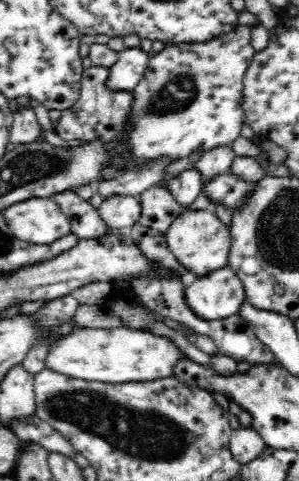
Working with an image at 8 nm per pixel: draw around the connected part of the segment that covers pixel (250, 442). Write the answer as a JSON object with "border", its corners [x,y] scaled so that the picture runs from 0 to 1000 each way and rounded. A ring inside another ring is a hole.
{"border":[[[803,886],[786,892],[766,915],[766,933],[779,942],[779,952],[809,967],[860,952],[893,929],[880,909],[843,886]]]}

